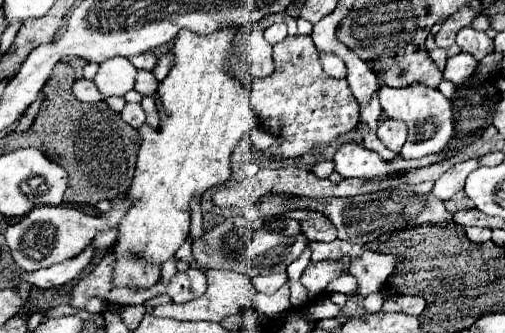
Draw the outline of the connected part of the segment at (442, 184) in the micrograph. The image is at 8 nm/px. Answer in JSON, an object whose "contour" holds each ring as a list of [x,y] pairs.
{"contour":[[[469,159],[465,163],[457,163],[453,165],[449,171],[445,171],[437,181],[435,181],[435,187],[433,187],[433,195],[439,197],[439,199],[449,199],[453,197],[457,191],[461,191],[465,187],[465,179],[467,175],[479,167],[479,161],[477,159]]]}

